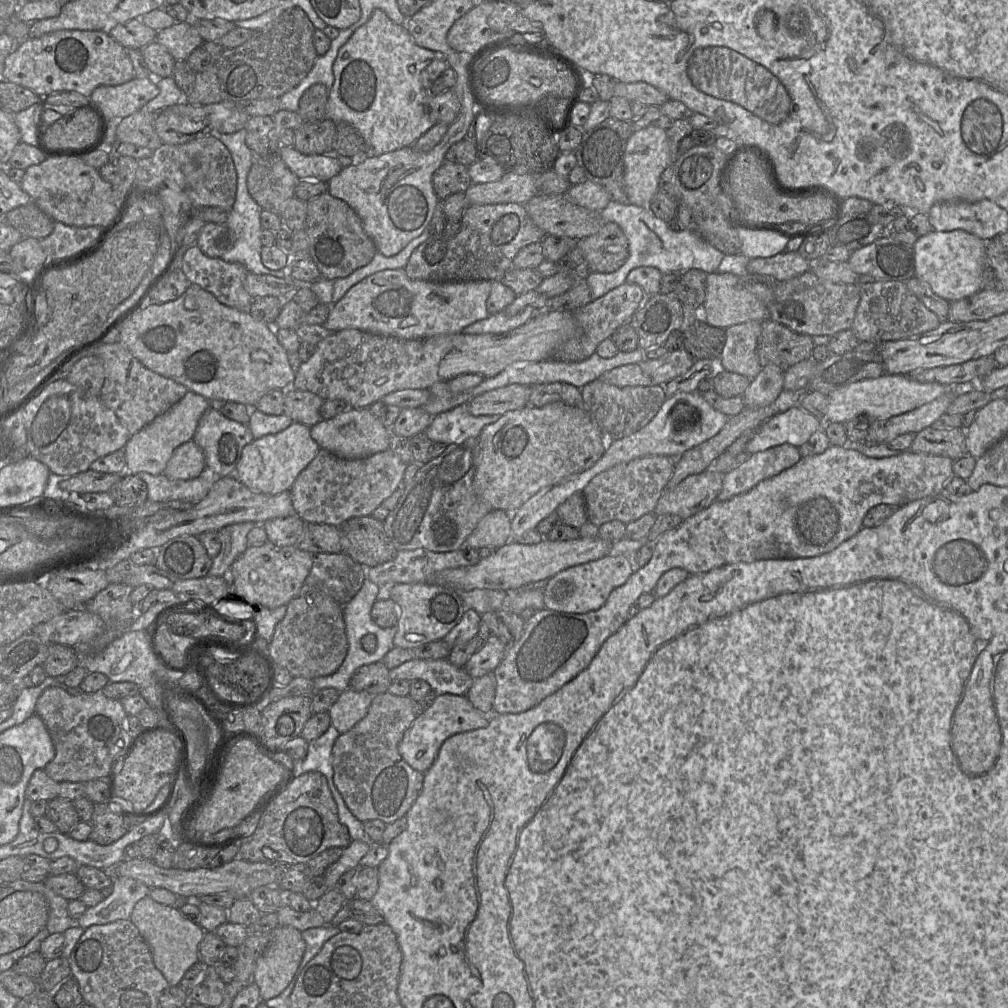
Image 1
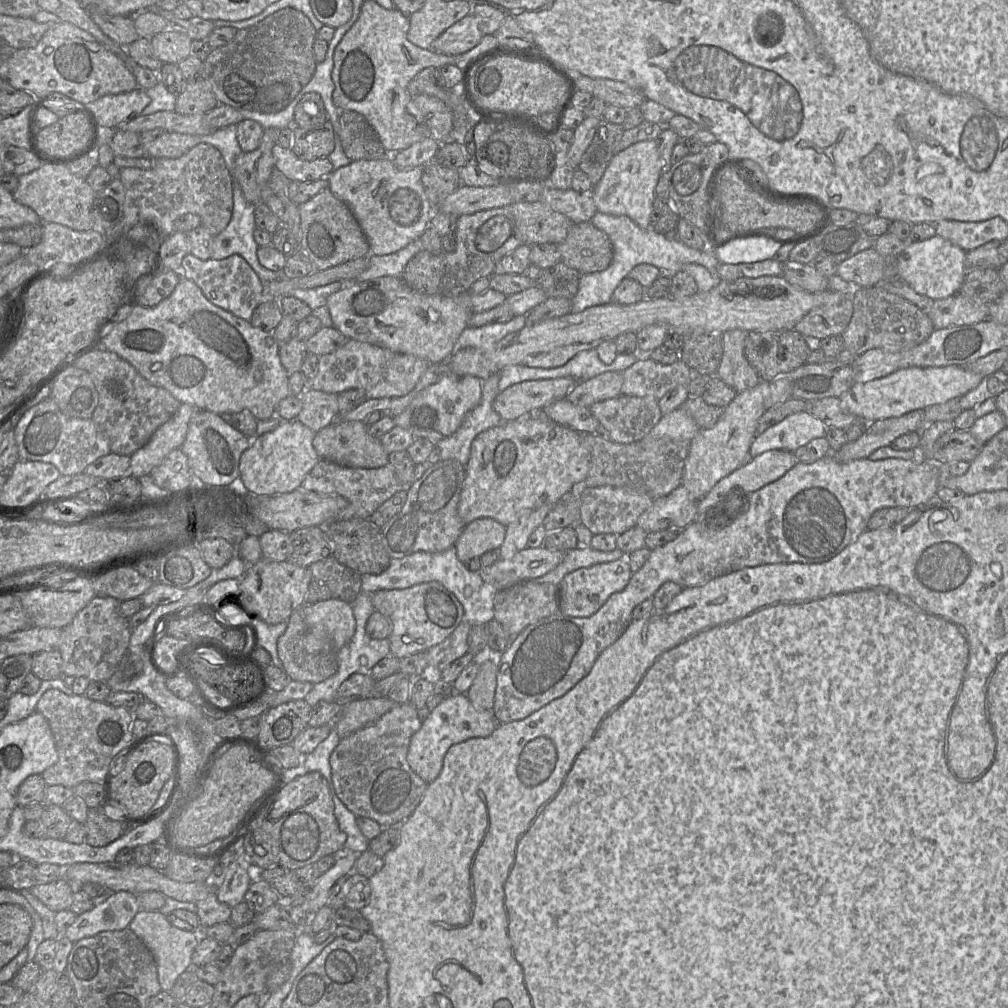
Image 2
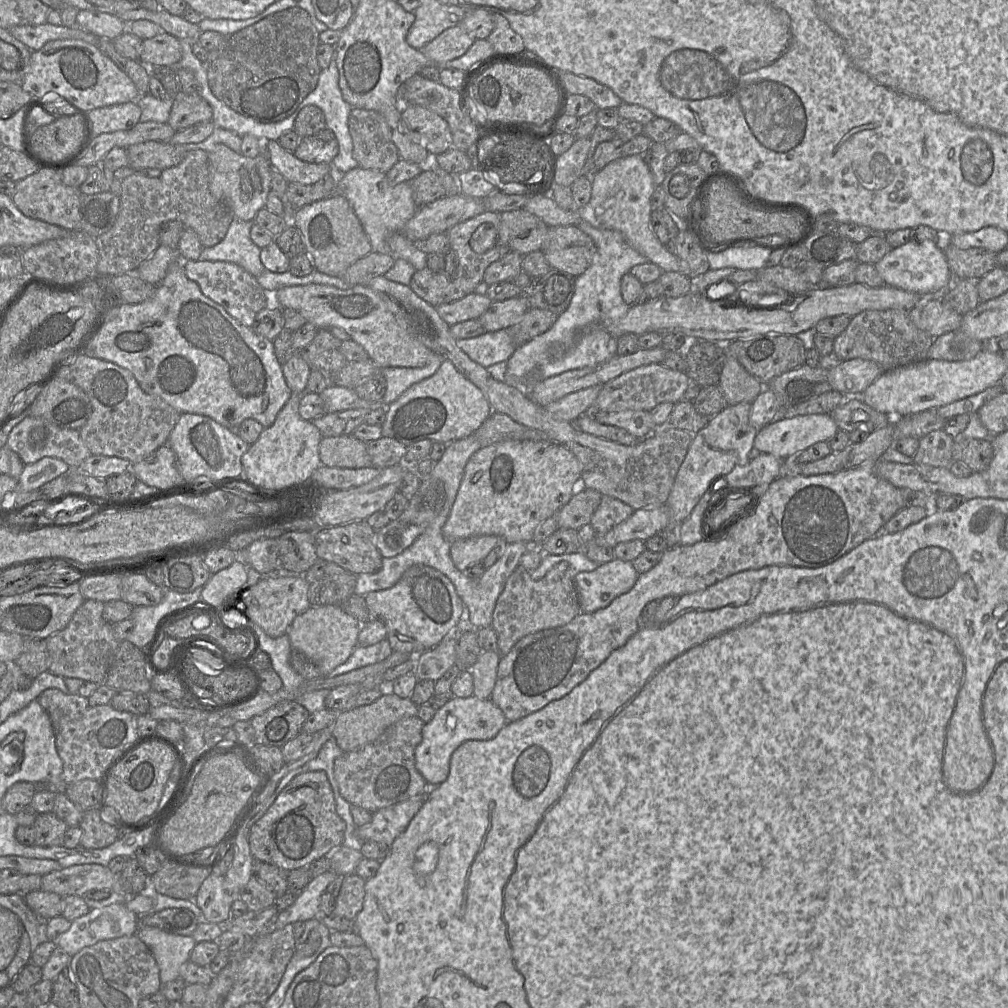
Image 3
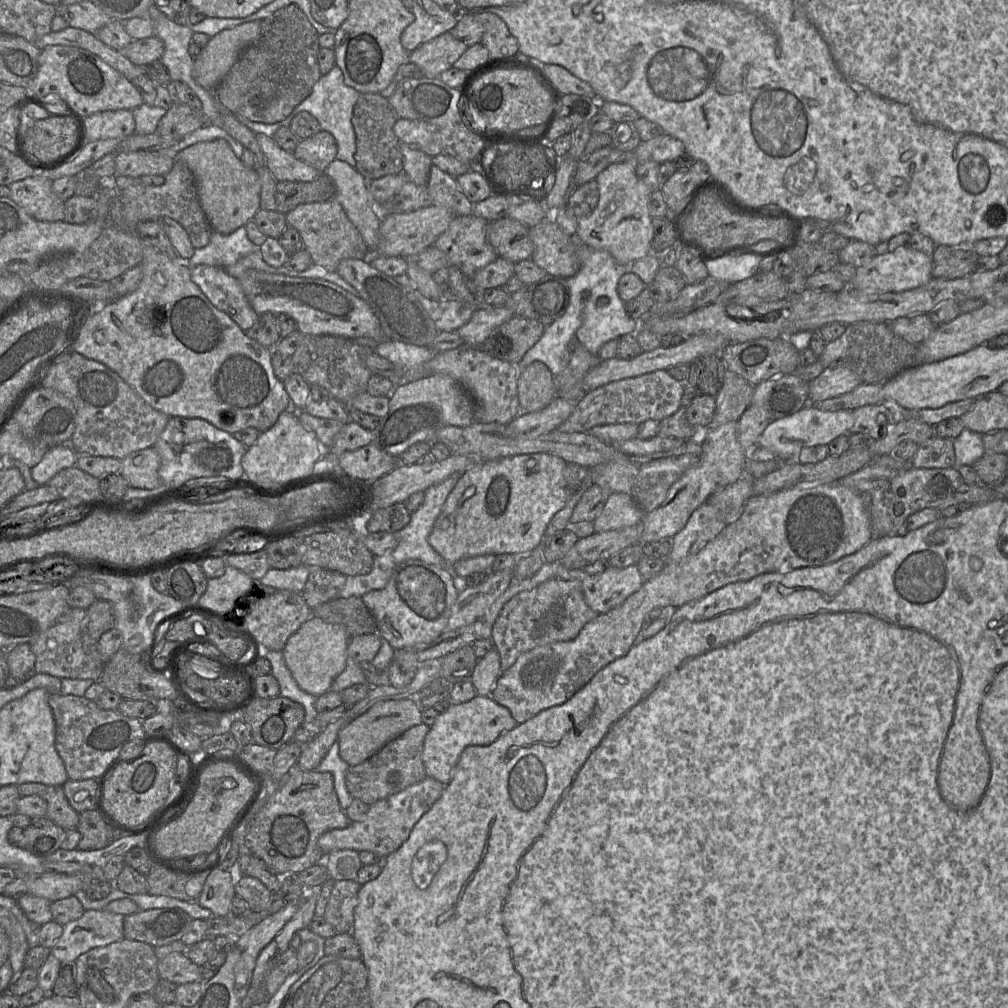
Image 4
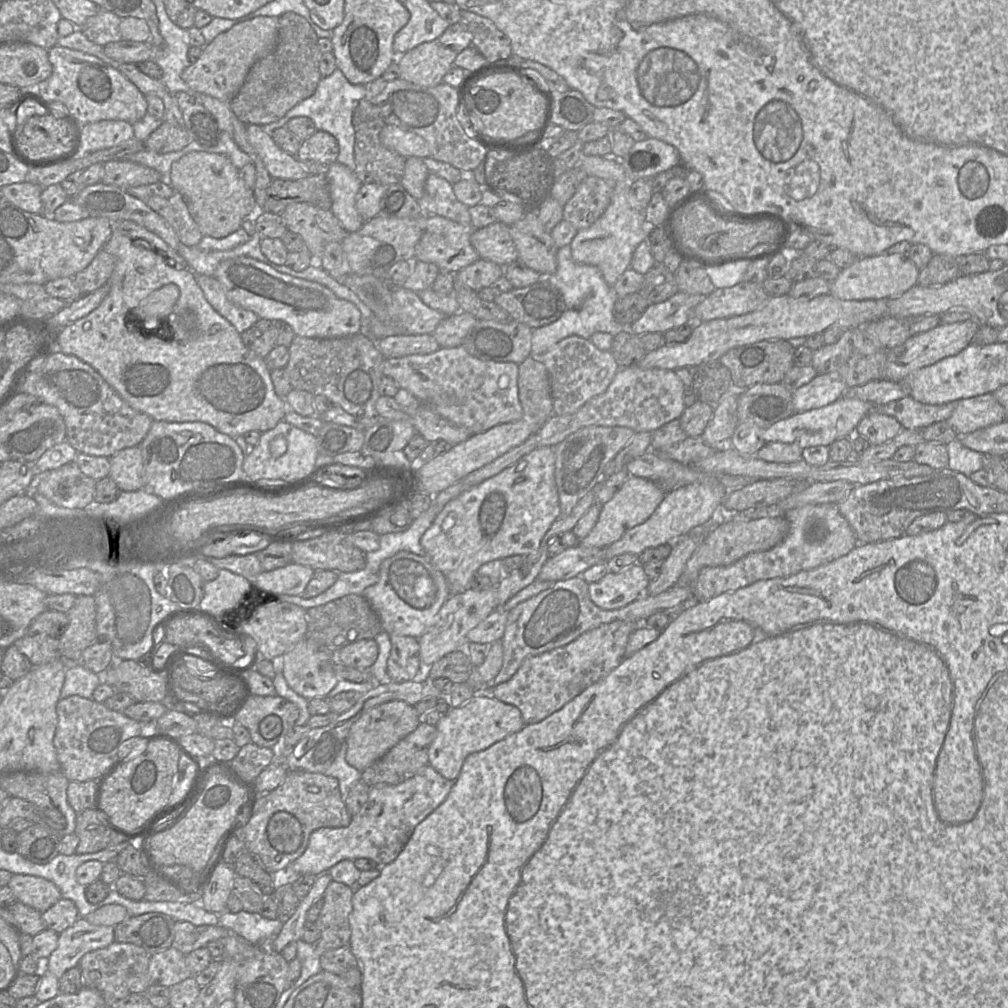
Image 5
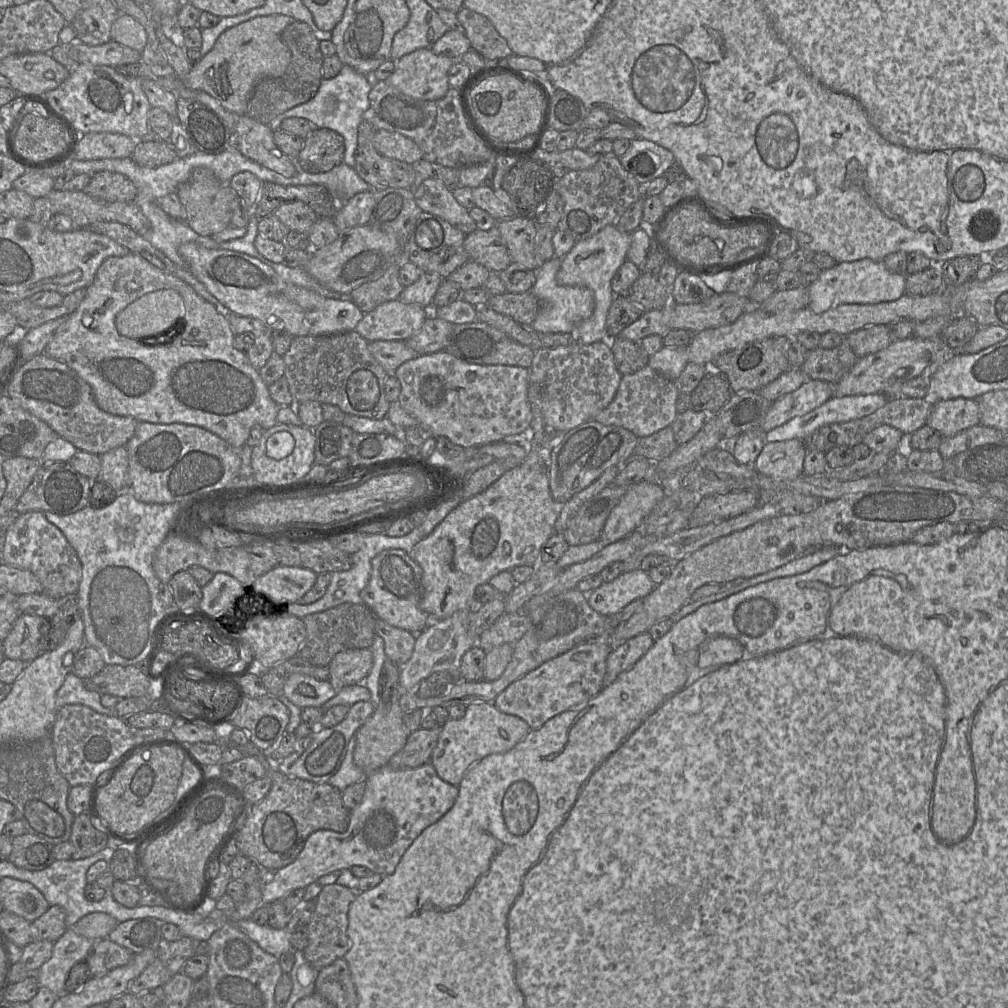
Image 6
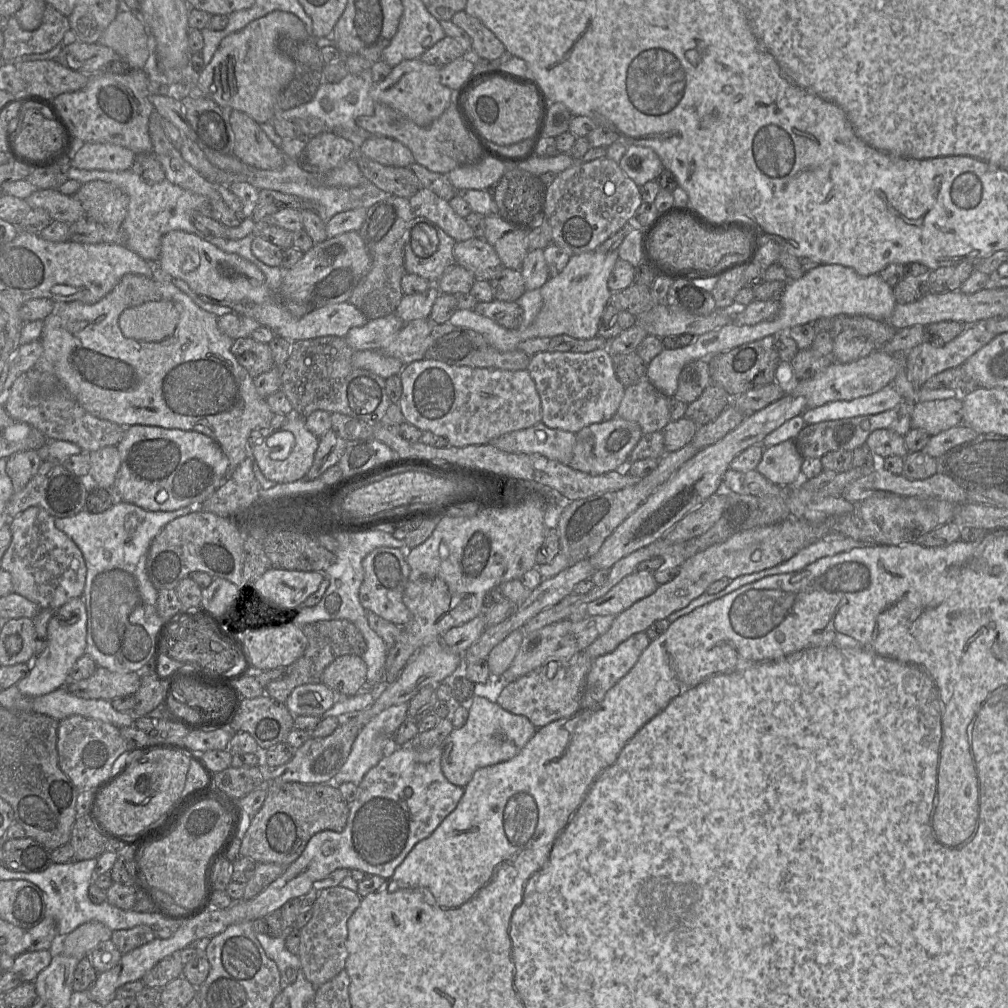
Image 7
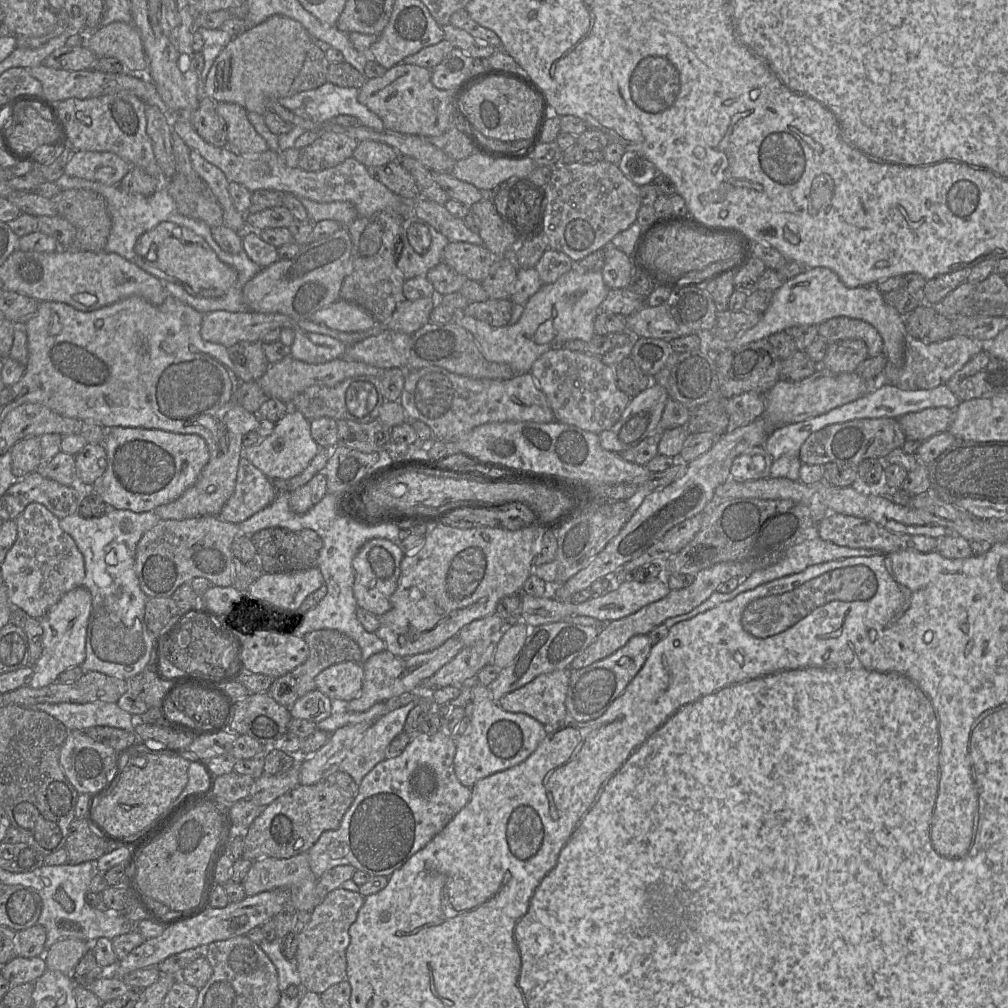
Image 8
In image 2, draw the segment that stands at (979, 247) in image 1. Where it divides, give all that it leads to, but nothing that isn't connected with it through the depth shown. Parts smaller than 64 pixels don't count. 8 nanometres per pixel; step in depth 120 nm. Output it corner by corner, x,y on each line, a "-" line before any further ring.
936,235
920,242
911,242
896,258
897,277
904,280
918,294
932,300
957,294
967,271
966,252
950,241

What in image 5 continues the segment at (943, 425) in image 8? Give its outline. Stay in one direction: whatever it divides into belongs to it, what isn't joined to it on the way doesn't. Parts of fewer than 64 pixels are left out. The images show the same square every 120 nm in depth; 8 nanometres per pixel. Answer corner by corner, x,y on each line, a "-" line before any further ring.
985,393
958,400
946,421
958,435
965,435
1004,420
1005,412
1002,405
993,393

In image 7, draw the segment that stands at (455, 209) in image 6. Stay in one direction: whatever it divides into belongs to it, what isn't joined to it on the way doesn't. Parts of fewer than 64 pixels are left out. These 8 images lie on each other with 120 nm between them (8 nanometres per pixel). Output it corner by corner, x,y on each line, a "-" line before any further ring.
421,187
409,198
409,203
415,217
425,217
434,222
456,242
475,237
466,219
453,210
449,201
437,196
431,190

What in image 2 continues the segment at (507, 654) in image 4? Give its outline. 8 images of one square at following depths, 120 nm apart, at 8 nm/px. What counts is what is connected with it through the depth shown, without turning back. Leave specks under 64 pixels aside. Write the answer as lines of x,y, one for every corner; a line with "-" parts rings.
526,580
497,592
494,599
494,618
515,638
528,626
560,612
559,589
551,583
537,584

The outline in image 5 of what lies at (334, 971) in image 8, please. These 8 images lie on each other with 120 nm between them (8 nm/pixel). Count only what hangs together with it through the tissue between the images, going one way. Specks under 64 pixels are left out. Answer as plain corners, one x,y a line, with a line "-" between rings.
332,881
324,893
324,905
315,924
321,937
315,945
318,954
350,946
351,928
349,916
352,912
352,897
355,887

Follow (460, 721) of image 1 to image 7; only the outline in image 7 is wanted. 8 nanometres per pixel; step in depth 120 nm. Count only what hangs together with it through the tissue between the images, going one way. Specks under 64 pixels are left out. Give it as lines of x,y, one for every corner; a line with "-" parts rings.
474,696
468,711
466,723
461,728
454,728
442,744
441,757
443,775
450,783
463,788
478,769
515,757
537,730
527,717
510,713
485,697

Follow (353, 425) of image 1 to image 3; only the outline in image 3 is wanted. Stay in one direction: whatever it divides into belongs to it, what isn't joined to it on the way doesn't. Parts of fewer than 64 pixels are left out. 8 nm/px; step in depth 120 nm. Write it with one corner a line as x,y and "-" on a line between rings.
351,434
322,437
319,444
321,465
335,468
372,467
366,443

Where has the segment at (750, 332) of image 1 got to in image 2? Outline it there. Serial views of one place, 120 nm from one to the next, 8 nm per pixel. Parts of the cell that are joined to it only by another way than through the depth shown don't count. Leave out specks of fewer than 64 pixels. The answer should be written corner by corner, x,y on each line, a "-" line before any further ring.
741,329
720,334
723,354
715,376
737,393
753,388
760,382
760,377
744,354
747,335
748,332

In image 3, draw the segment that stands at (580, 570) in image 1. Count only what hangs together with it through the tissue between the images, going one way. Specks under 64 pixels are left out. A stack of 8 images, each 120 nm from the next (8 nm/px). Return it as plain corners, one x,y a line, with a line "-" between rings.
618,558
600,565
591,572
574,578
582,613
605,608
617,597
629,592
639,577
633,563

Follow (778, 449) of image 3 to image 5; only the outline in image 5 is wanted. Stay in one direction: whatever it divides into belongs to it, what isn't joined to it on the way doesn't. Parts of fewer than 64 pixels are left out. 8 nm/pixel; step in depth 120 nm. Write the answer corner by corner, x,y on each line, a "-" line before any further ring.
842,396
826,406
804,412
793,413
764,431
765,442
784,442
798,444
802,449
811,446
829,446
835,440
852,437
862,418
875,408
873,404
857,398

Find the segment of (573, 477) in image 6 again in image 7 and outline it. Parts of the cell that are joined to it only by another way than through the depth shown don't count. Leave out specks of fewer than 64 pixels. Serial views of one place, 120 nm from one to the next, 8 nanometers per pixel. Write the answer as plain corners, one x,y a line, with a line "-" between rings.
619,417
586,426
576,433
569,467
588,474
603,474
622,469
629,463
630,453
642,436
643,432
637,423

